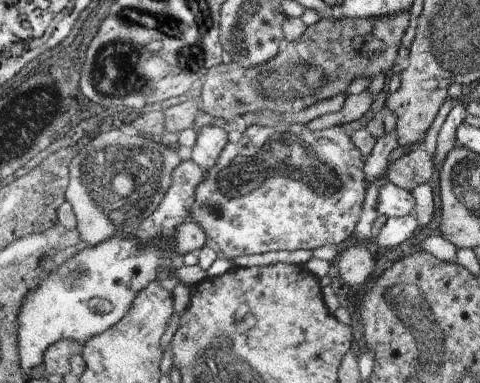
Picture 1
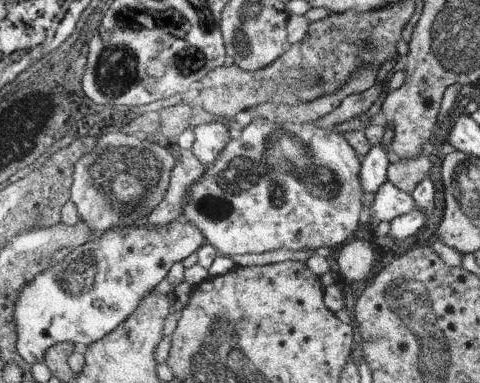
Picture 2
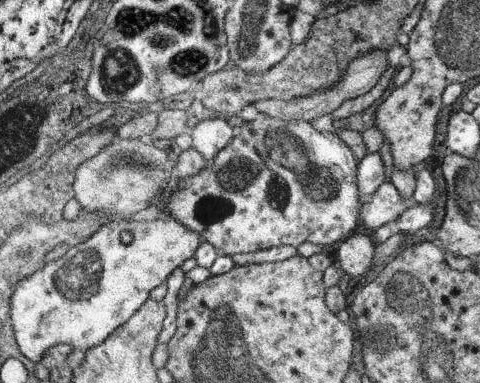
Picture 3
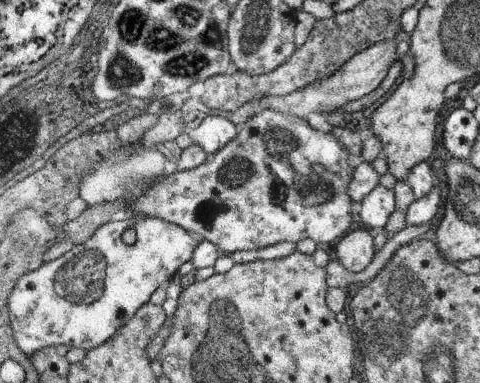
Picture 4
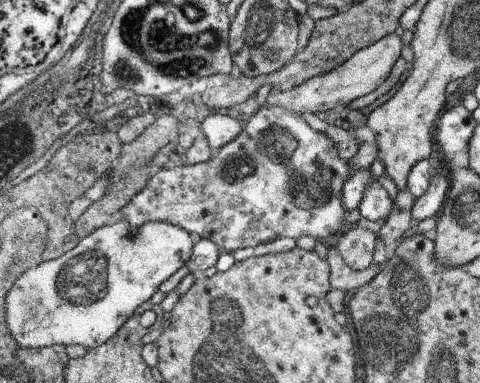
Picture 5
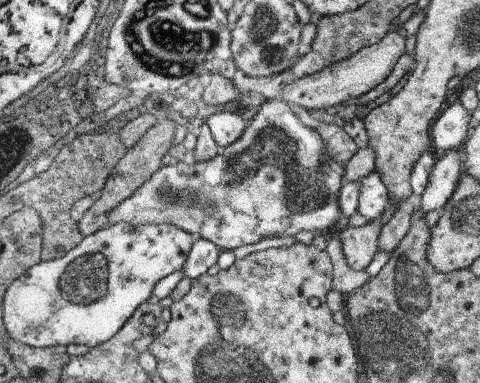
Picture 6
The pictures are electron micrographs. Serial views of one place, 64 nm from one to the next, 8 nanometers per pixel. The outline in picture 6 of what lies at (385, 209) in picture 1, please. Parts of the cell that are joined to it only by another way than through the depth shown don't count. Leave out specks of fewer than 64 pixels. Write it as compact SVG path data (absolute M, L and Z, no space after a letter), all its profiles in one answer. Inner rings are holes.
M373 170L369 176L359 180L359 200L357 200L357 212L367 218L367 222L379 220L383 210L389 206L389 194L387 186L379 178L379 174Z

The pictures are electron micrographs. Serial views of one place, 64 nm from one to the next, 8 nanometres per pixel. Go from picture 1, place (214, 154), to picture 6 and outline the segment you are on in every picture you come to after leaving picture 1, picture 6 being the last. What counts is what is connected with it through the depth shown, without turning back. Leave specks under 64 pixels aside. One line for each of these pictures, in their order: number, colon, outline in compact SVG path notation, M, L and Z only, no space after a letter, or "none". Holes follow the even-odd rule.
2: M219 122L201 124L193 130L193 134L195 134L195 142L191 146L191 152L195 158L199 158L199 162L203 162L205 168L209 168L215 162L217 154L231 140L227 126L223 126Z
3: M213 118L213 120L203 120L195 128L189 130L191 134L191 148L195 148L205 162L215 158L219 150L223 150L231 140L233 140L233 126L227 124L225 120Z
4: M207 116L195 130L189 130L193 144L201 146L207 154L215 154L239 134L239 126L223 116Z
5: M213 114L213 116L207 116L199 128L201 128L201 134L205 134L209 146L215 150L235 140L243 130L243 122L239 122L239 118Z
6: M215 112L205 120L205 124L209 126L209 130L213 134L213 140L221 148L223 146L227 148L229 144L237 142L247 128L247 122L241 120L235 112Z

